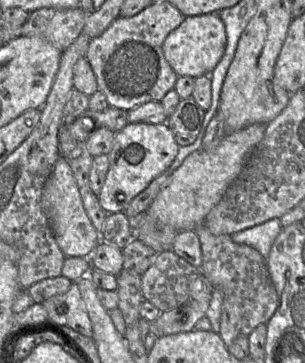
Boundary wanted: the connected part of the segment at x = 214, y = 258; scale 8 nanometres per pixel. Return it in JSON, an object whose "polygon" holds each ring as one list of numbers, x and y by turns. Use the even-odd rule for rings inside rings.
{"polygon":[[205,225,197,227,201,250,201,273,222,293,219,335,226,347,238,336,248,336,260,324,267,324,279,305,266,259,254,248,233,242,230,235,214,235]]}

